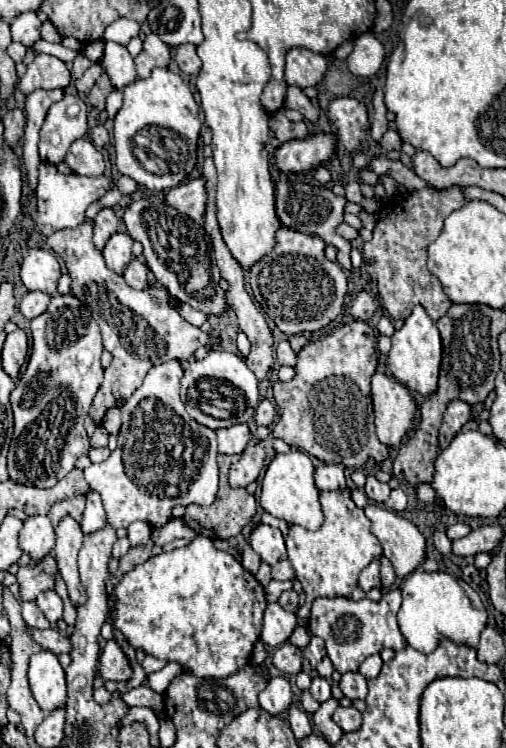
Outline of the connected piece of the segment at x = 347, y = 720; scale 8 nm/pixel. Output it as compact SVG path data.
M338 706L334 712L334 722L342 728L342 732L354 732L362 726L362 714L356 708Z

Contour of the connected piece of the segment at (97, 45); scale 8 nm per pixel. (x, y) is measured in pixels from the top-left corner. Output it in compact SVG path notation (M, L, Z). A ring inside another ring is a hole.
M102 40L90 42L90 44L84 48L84 54L86 54L92 62L100 62L102 56L104 56L104 42L102 42Z

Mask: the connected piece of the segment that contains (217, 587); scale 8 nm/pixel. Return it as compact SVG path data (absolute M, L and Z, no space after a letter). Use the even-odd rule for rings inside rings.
M196 536L190 546L156 554L144 564L134 566L120 578L110 596L116 600L110 622L134 650L142 648L148 656L178 662L184 672L200 678L228 678L250 662L268 604L266 592L254 574L244 570L232 554L214 548L212 540L206 536Z

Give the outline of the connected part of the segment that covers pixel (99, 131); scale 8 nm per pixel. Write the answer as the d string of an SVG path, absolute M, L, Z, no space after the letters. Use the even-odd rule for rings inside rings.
M104 126L92 128L92 130L90 130L90 140L92 140L92 144L94 144L98 150L104 148L106 144L110 144L110 138L108 138L108 132L106 132Z

